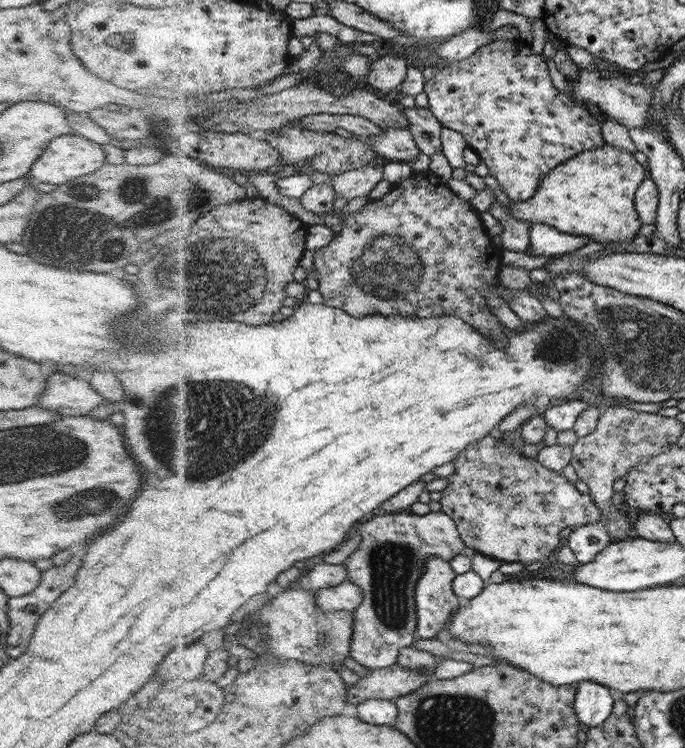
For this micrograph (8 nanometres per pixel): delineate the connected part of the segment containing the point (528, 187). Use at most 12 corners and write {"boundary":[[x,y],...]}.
{"boundary":[[496,39],[425,81],[512,202],[605,145],[528,46]]}

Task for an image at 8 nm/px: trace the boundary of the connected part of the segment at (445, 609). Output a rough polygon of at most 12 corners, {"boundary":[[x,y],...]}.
{"boundary":[[427,558],[418,637],[444,635],[459,596],[449,561]]}

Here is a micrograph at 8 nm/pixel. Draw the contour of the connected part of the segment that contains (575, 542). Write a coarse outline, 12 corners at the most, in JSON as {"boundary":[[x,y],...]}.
{"boundary":[[603,521],[574,529],[568,545],[581,564],[611,544]]}

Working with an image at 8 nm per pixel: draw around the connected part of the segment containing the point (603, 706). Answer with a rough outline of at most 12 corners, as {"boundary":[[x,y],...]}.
{"boundary":[[591,680],[577,683],[576,708],[586,726],[611,714],[614,690]]}

